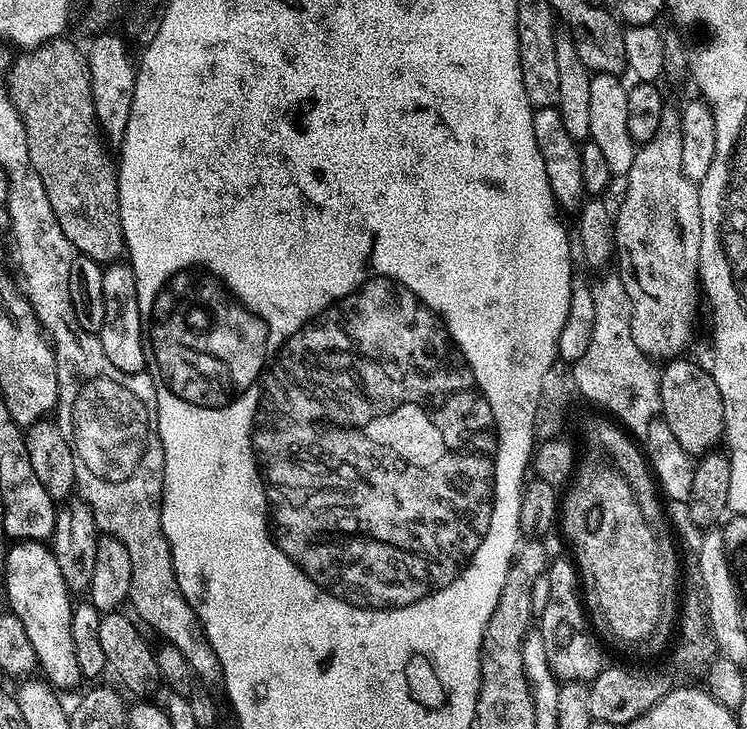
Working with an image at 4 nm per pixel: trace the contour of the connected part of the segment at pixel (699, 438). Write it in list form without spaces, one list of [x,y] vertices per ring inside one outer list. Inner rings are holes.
[[[672,358],[667,361],[665,368],[659,369],[660,374],[660,416],[666,426],[670,426],[671,433],[678,438],[682,450],[686,450],[693,458],[699,458],[706,452],[711,452],[721,443],[724,434],[724,407],[722,394],[714,382],[711,371],[692,360]]]

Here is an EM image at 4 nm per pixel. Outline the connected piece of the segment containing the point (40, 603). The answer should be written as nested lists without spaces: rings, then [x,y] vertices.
[[[21,540],[11,547],[4,560],[7,607],[18,618],[18,622],[22,622],[26,635],[30,637],[43,679],[57,690],[72,688],[76,683],[81,683],[82,677],[78,670],[78,658],[74,658],[74,638],[70,638],[74,600],[66,582],[62,582],[62,570],[58,570],[58,562],[47,543]]]

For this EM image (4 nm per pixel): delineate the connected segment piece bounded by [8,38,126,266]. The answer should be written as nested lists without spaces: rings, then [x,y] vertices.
[[[57,38],[48,44],[24,50],[12,61],[8,70],[8,92],[14,106],[26,126],[26,146],[30,146],[30,162],[46,186],[46,198],[50,198],[50,210],[62,226],[62,234],[71,242],[79,255],[98,262],[101,266],[117,263],[125,255],[124,231],[120,217],[120,178],[118,164],[104,149],[106,137],[96,123],[96,111],[90,94],[90,70],[83,51],[68,41]]]

